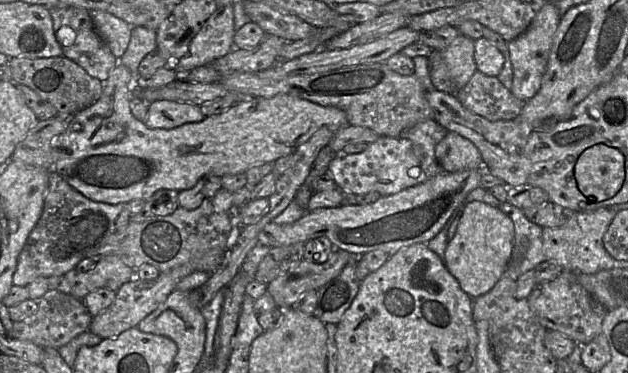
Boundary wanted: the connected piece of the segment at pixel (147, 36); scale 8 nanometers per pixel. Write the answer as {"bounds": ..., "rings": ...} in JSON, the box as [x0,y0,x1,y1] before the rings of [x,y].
{"bounds":[119,26,156,83],"rings":[[[145,26],[132,27],[129,45],[124,55],[120,58],[119,63],[126,66],[131,71],[133,83],[134,79],[140,77],[138,75],[138,67],[140,62],[147,54],[156,51],[156,48],[156,32],[154,30],[146,28]]]}

